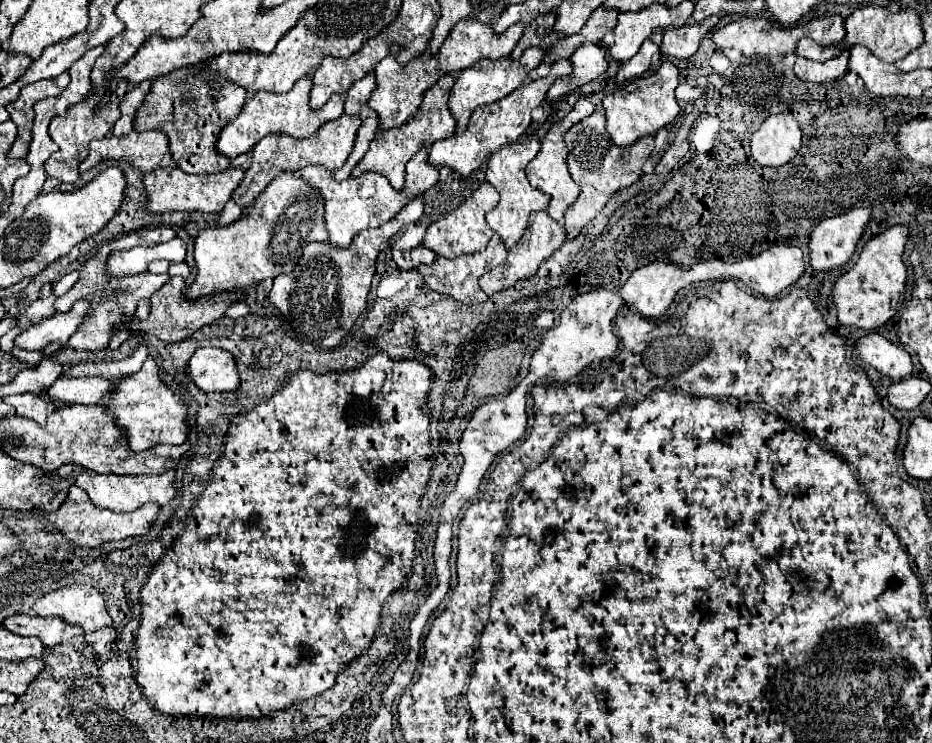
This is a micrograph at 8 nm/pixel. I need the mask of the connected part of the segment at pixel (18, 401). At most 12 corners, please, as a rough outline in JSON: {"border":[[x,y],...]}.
{"border":[[34,393],[4,397],[16,415],[44,425],[48,403]]}

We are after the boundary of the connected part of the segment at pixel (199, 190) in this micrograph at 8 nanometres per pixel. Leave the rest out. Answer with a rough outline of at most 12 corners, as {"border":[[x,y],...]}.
{"border":[[178,167],[144,177],[148,209],[218,213],[242,167],[190,175]]}

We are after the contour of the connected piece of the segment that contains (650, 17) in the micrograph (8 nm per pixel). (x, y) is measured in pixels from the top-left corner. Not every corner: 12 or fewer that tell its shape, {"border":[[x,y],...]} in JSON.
{"border":[[694,1],[620,13],[610,53],[626,63],[656,27],[682,27]]}

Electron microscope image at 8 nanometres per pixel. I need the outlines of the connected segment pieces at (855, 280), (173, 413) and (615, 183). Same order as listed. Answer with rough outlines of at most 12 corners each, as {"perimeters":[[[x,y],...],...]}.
{"perimeters":[[[906,227],[864,245],[836,279],[840,325],[872,331],[906,291]],[[154,357],[104,403],[132,451],[182,445],[188,407]],[[604,113],[564,135],[580,185],[566,211],[568,239],[638,181],[654,137],[616,147]]]}

